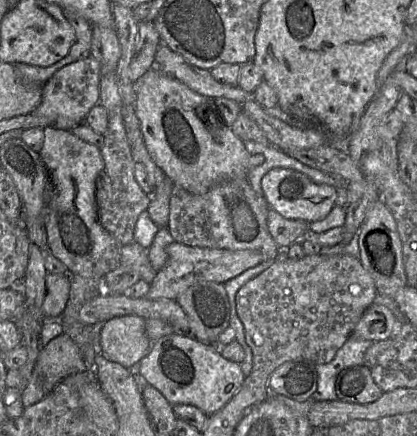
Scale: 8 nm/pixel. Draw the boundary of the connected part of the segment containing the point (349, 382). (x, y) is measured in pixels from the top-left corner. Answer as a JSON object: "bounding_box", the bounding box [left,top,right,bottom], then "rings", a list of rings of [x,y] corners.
{"bounding_box":[335,365,383,405],"rings":[[[365,365],[342,370],[336,378],[335,392],[337,400],[361,405],[375,402],[383,394]]]}

